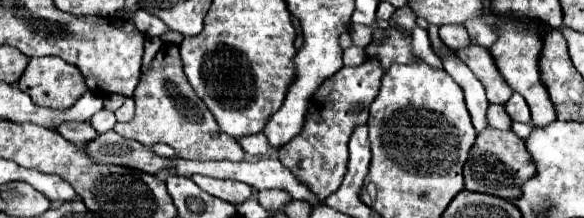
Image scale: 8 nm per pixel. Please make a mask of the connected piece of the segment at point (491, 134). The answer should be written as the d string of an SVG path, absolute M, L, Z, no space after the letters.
M484 129L470 151L470 157L464 165L464 183L468 191L496 195L508 201L522 197L522 183L536 175L536 167L532 155L526 151L524 139L514 135L514 131L498 131L498 129Z

